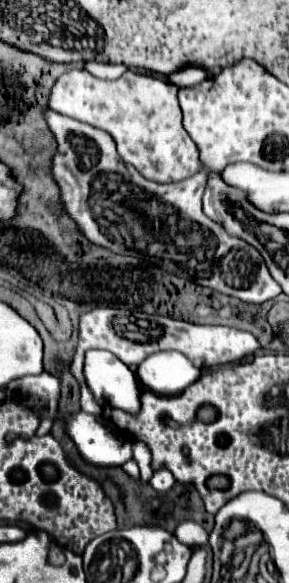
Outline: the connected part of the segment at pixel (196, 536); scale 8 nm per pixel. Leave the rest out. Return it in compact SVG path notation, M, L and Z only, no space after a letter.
M180 520L176 524L174 536L186 546L206 546L208 544L208 532L194 520Z

